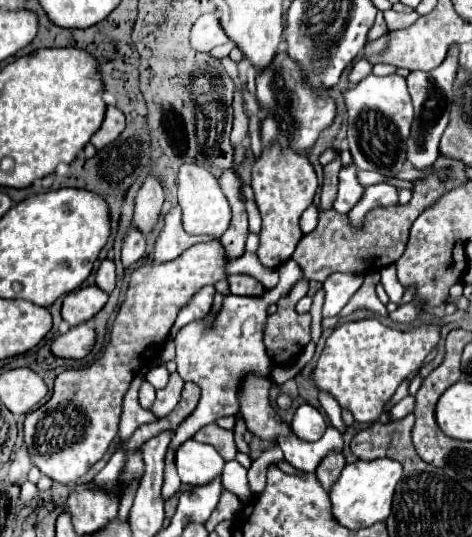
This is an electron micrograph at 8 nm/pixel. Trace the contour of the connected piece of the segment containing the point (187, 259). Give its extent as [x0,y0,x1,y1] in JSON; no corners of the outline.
[25,240,227,484]

